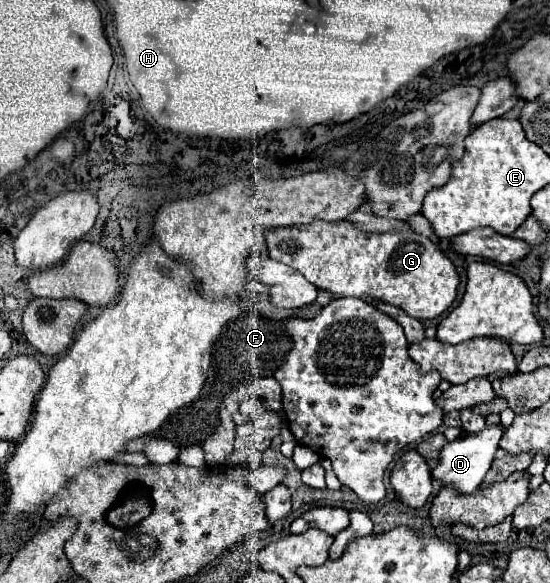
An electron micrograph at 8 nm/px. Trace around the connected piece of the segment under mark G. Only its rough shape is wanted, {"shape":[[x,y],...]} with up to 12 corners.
{"shape":[[314,220],[266,232],[318,290],[432,320],[454,264],[426,236]]}

